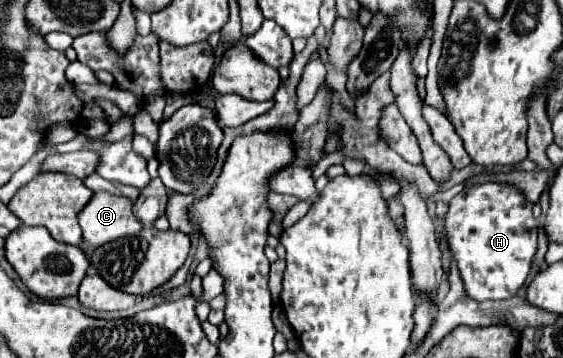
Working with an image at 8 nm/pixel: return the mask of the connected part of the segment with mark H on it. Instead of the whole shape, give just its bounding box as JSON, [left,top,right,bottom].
[446,184,538,300]

